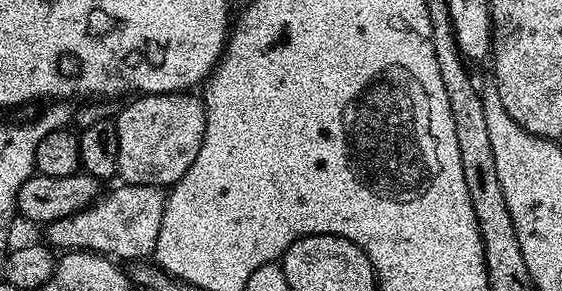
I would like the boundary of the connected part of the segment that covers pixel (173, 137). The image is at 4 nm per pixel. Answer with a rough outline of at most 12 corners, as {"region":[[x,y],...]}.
{"region":[[138,95],[115,117],[117,176],[162,190],[205,137],[200,95]]}

